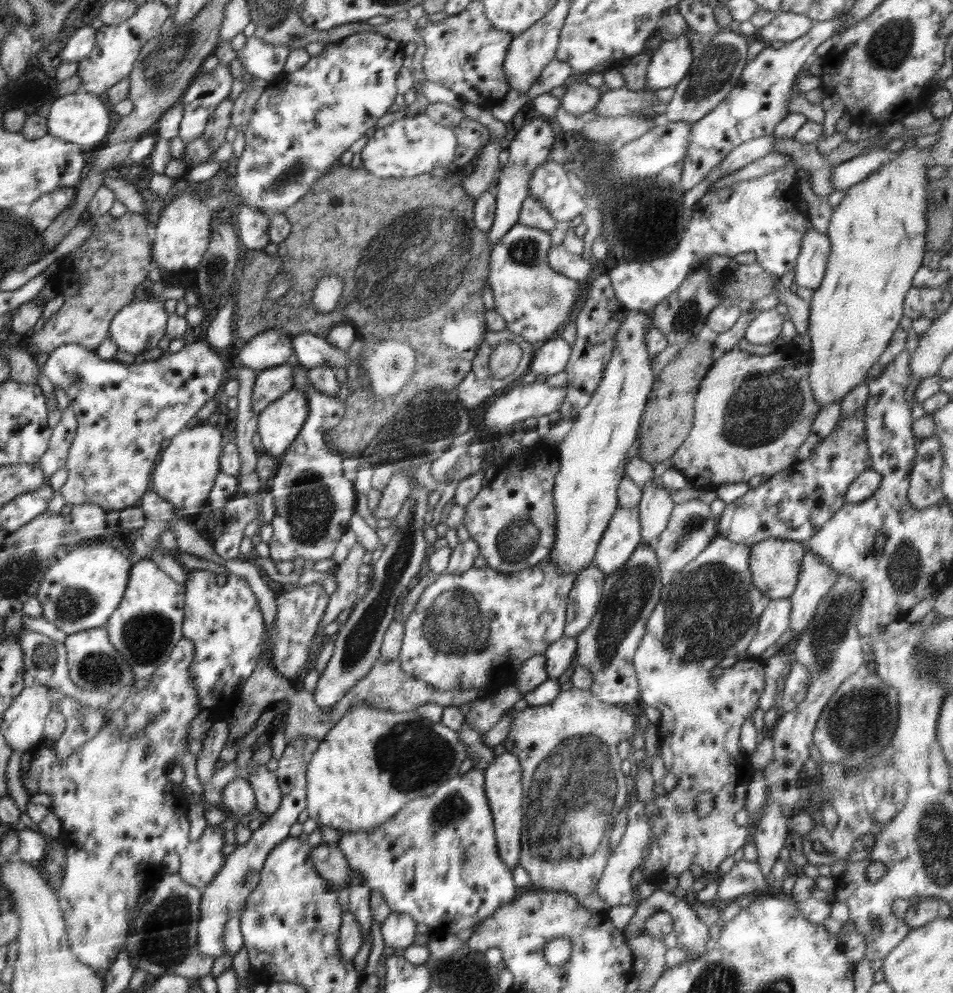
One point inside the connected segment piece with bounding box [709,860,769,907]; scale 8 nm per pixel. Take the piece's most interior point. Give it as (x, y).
(745, 877)

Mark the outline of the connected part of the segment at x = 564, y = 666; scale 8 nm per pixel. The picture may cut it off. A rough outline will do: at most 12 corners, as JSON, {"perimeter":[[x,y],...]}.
{"perimeter":[[576,637],[548,645],[547,676],[558,679],[574,662]]}

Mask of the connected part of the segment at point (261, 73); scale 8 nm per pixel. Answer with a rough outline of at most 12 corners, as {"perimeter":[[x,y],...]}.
{"perimeter":[[252,35],[236,52],[266,83],[283,75],[291,47]]}

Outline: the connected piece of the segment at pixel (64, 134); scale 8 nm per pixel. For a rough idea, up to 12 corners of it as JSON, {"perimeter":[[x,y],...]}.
{"perimeter":[[96,93],[57,97],[50,135],[91,150],[110,128]]}

